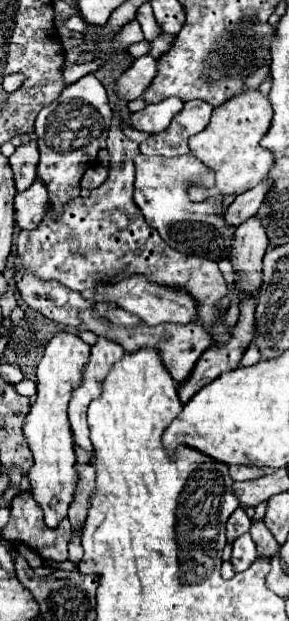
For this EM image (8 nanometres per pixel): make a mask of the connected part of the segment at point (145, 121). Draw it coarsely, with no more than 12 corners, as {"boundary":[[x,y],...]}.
{"boundary":[[175,96],[131,116],[131,128],[157,134],[183,108]]}

